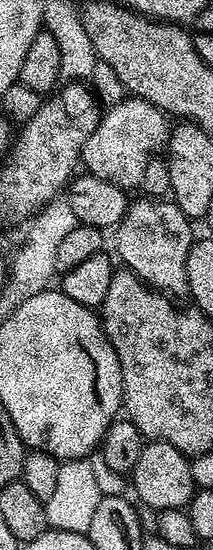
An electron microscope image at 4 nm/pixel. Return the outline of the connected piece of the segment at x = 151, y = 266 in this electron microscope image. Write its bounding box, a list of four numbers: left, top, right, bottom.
[115,198,195,297]

